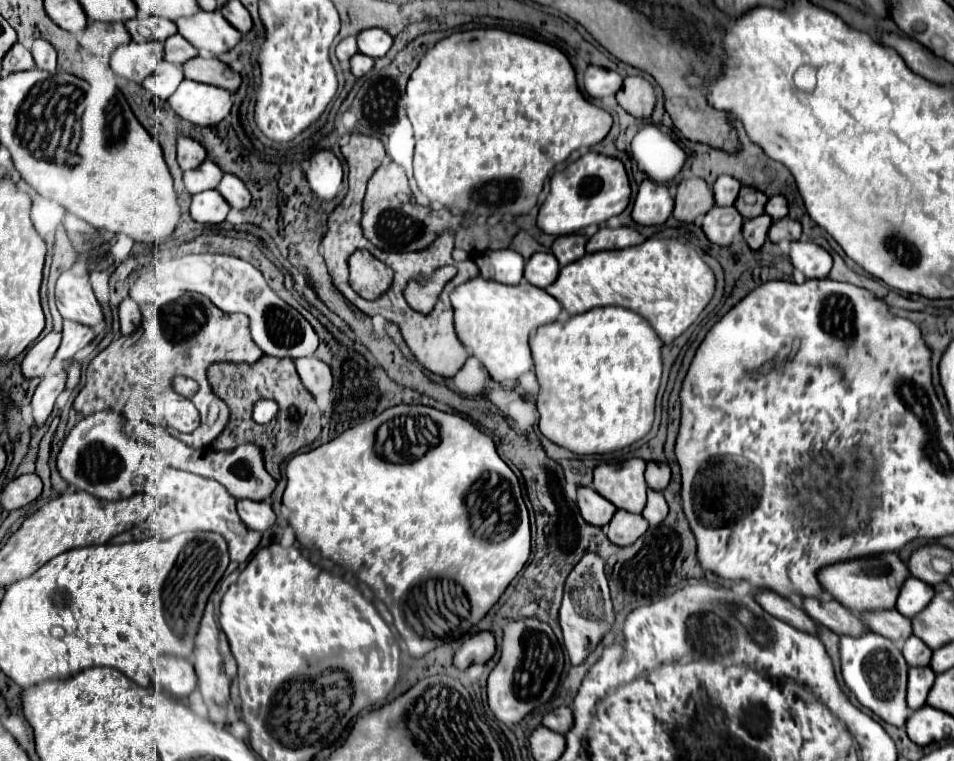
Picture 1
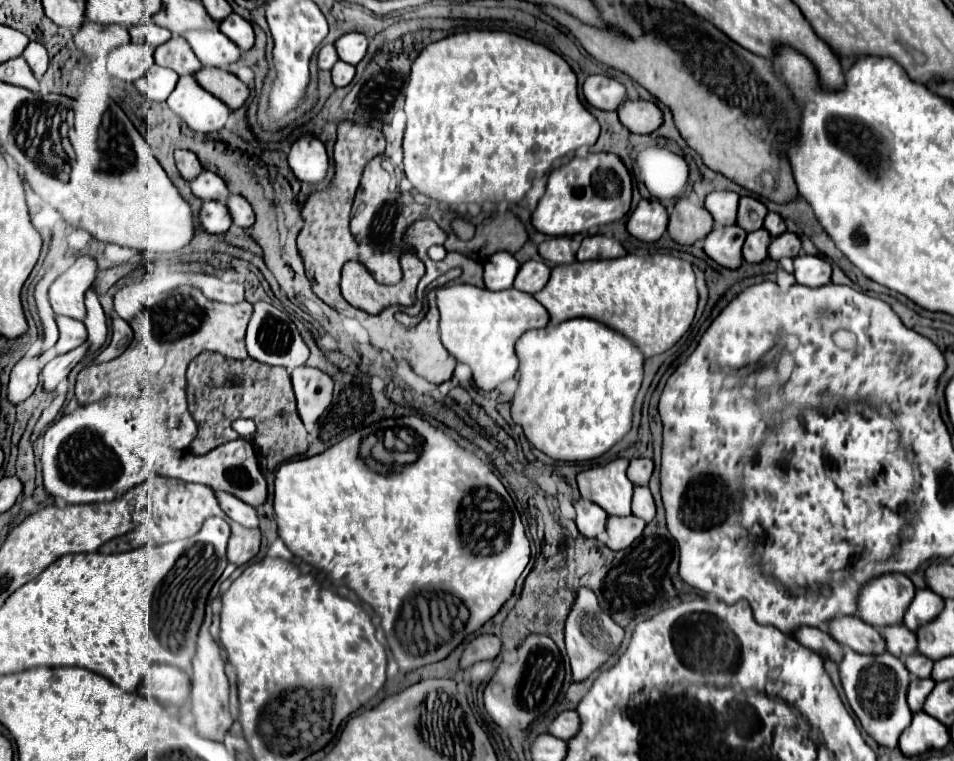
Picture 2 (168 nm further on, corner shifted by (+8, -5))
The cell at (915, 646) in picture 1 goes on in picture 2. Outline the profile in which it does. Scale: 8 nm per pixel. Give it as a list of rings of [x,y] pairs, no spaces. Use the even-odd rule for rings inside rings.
[[[911,654],[911,656],[905,658],[905,666],[907,666],[907,670],[913,676],[917,676],[917,678],[929,678],[931,668],[933,668],[933,660],[929,660],[923,654]]]

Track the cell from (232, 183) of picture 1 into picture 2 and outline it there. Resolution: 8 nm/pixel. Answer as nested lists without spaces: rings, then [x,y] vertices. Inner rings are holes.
[[[231,194],[225,202],[225,206],[229,208],[231,216],[233,216],[233,222],[241,228],[249,228],[253,222],[255,222],[255,214],[251,210],[251,204],[239,196],[239,194]]]

